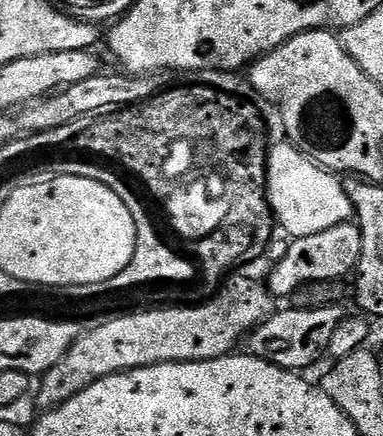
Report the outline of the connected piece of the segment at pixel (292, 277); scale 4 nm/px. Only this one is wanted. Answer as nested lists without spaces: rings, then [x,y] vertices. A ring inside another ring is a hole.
[[[351,221],[338,224],[334,228],[326,228],[326,232],[318,232],[314,236],[297,238],[291,244],[293,246],[281,256],[280,263],[273,268],[272,275],[266,278],[268,289],[280,300],[291,299],[292,293],[307,282],[347,279],[347,274],[352,274],[360,265],[363,254],[363,236],[359,225]]]

